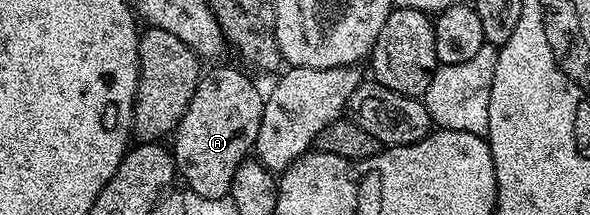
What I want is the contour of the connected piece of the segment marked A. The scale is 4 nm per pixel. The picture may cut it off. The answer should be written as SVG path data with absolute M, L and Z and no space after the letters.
M216 67L200 76L198 89L170 143L184 187L201 197L222 198L232 189L234 173L256 146L265 96L236 67Z

